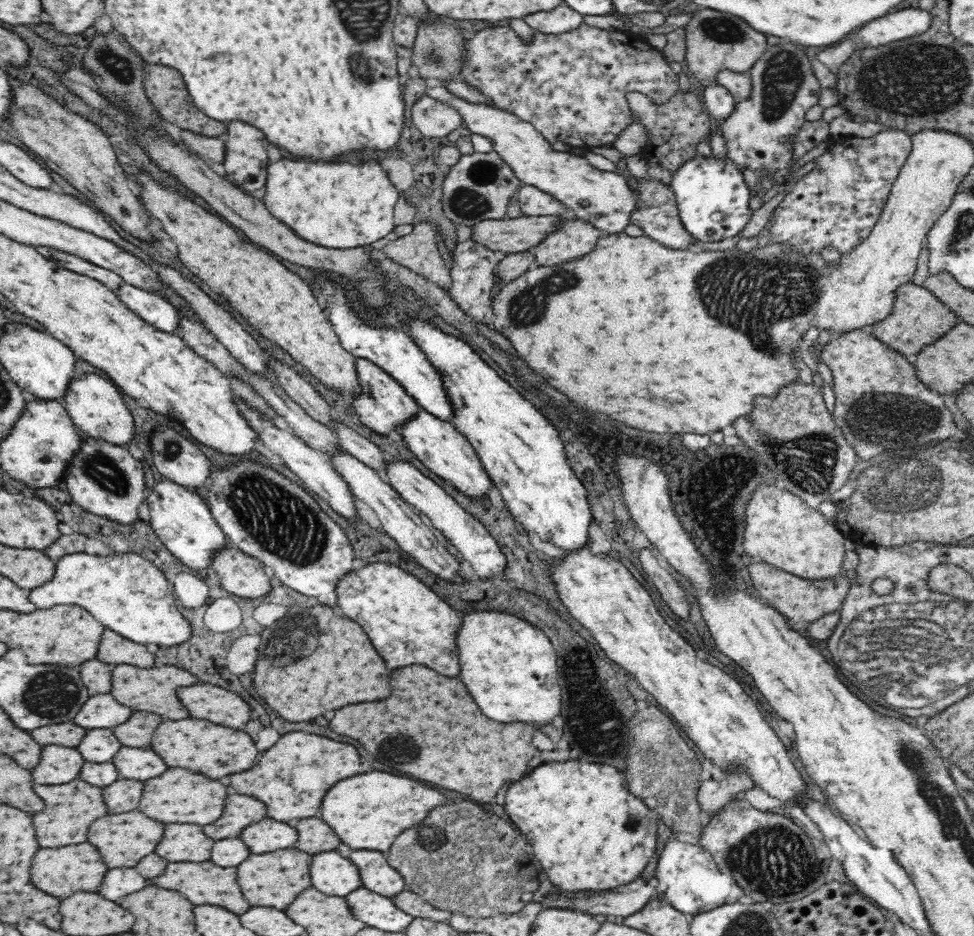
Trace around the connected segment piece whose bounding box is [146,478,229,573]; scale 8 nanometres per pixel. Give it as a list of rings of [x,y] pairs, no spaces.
[[[163,478],[161,482],[152,485],[152,492],[148,494],[146,501],[150,524],[161,543],[195,573],[210,568],[213,552],[229,544],[227,536],[212,517],[212,512],[199,493]]]

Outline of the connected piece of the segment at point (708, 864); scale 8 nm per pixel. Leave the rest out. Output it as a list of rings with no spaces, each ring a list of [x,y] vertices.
[[[668,839],[658,858],[654,879],[656,886],[661,887],[659,897],[670,903],[677,911],[690,916],[734,901],[746,901],[743,890],[732,875],[720,872],[713,856],[700,844],[692,841]]]

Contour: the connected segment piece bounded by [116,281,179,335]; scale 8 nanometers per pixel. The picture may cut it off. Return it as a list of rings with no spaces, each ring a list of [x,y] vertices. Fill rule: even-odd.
[[[123,281],[119,290],[116,290],[118,298],[131,308],[136,314],[156,327],[158,330],[177,334],[179,314],[177,309],[158,295],[130,285]]]

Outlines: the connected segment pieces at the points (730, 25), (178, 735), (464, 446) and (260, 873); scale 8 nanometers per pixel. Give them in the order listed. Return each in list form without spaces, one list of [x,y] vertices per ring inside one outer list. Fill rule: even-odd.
[[[691,7],[694,13],[685,24],[686,55],[688,70],[704,83],[716,84],[716,75],[721,70],[730,70],[737,73],[748,73],[755,62],[768,48],[764,34],[750,28],[744,20],[710,8]]]
[[[166,720],[162,722],[152,738],[152,748],[166,760],[168,766],[186,766],[190,770],[198,770],[212,780],[222,776],[244,772],[254,766],[258,750],[252,738],[242,730],[224,728],[220,724],[212,724],[208,720]]]
[[[420,408],[401,426],[401,435],[409,450],[433,475],[456,486],[465,496],[472,497],[472,499],[488,497],[492,480],[488,477],[471,442],[457,431],[452,422],[444,421]]]
[[[286,848],[278,852],[268,852],[254,856],[250,854],[248,860],[244,860],[238,866],[238,884],[242,886],[242,892],[250,906],[272,906],[272,908],[286,908],[294,902],[294,898],[304,890],[310,888],[310,862],[312,856],[306,852],[300,852],[296,848]]]

